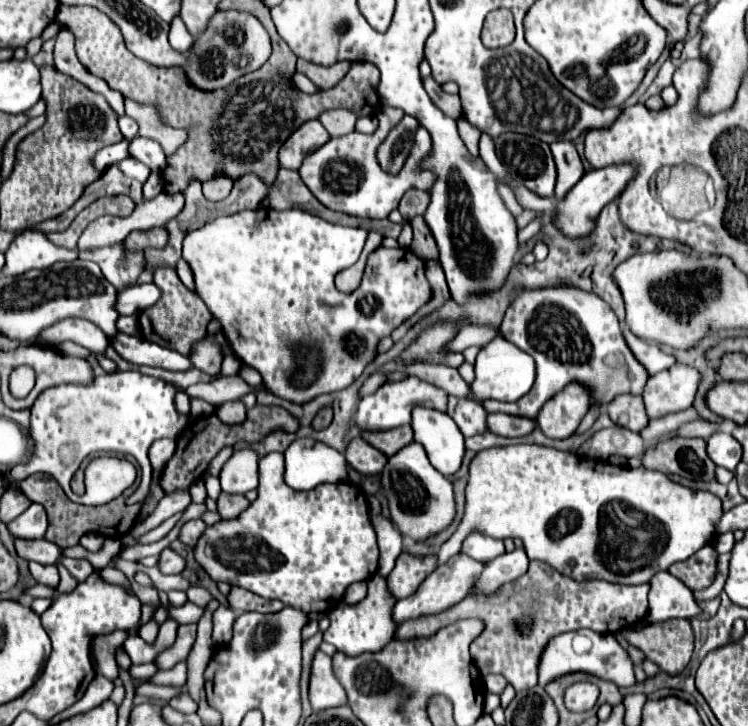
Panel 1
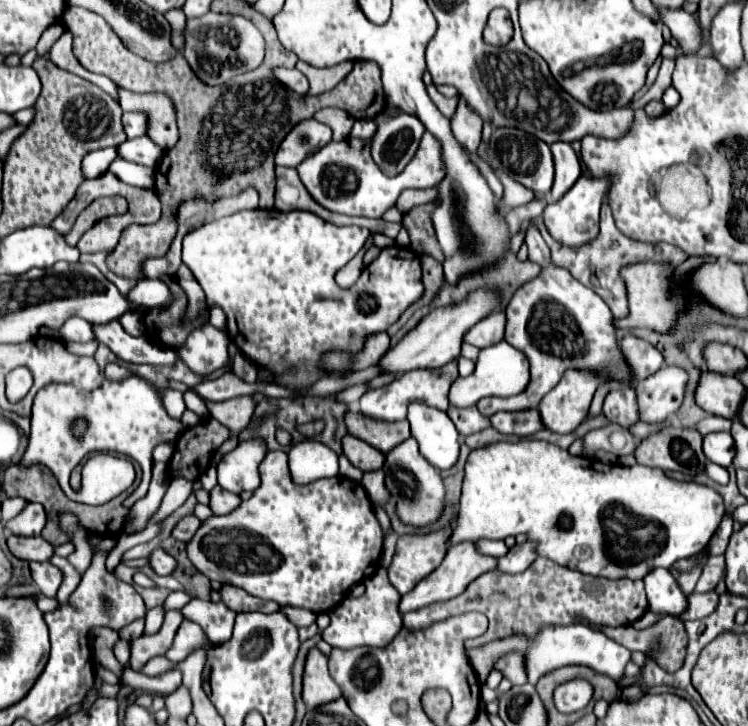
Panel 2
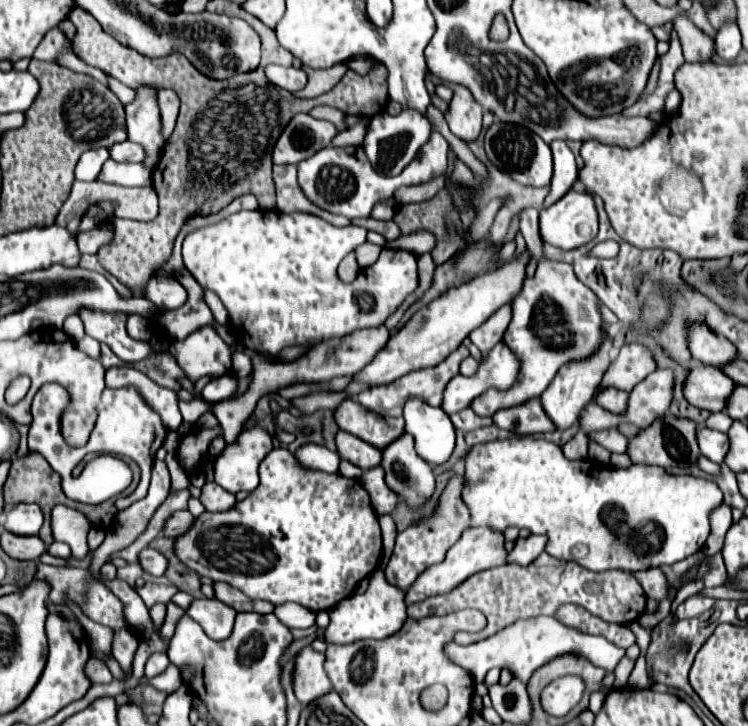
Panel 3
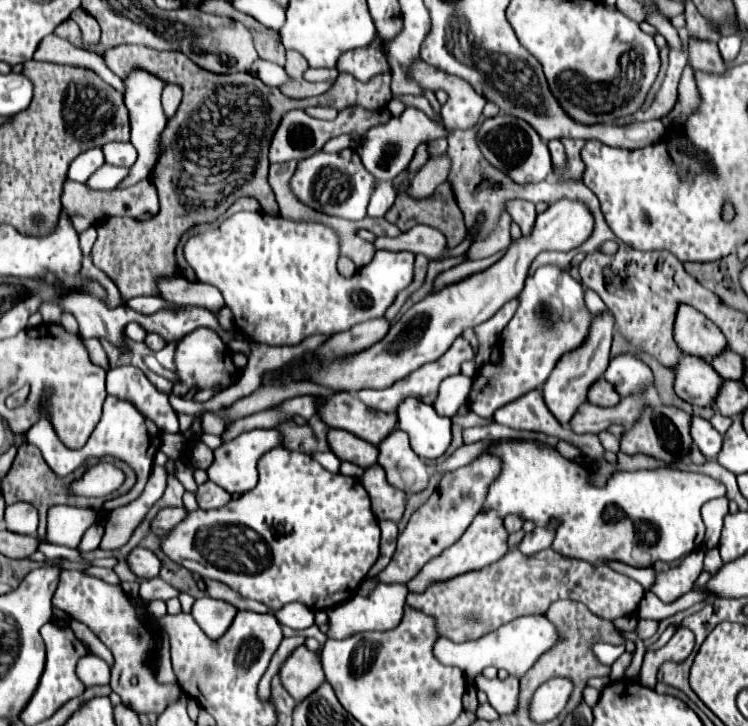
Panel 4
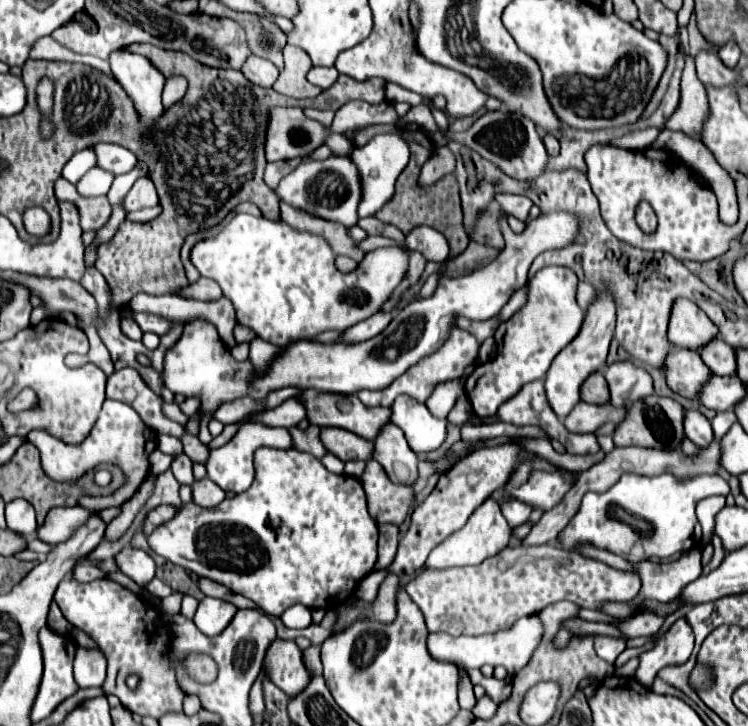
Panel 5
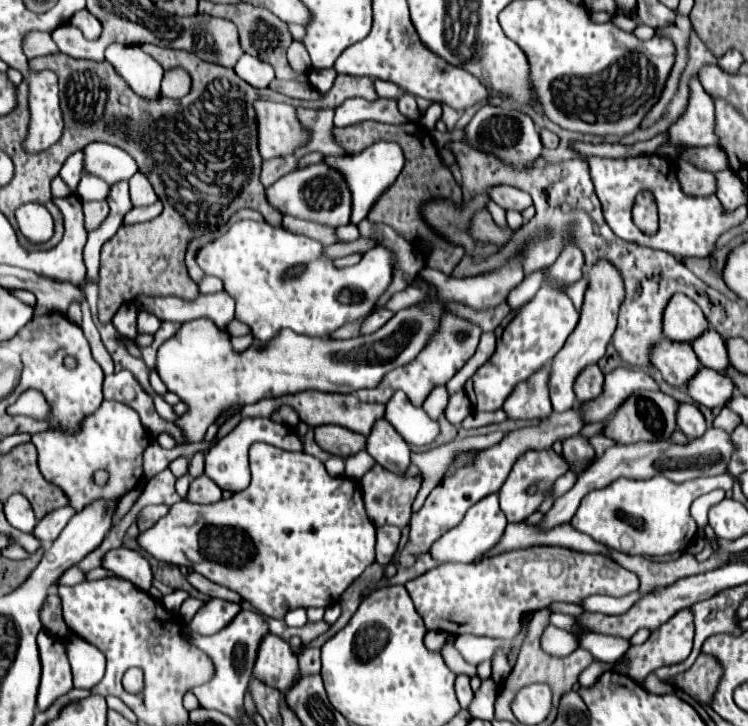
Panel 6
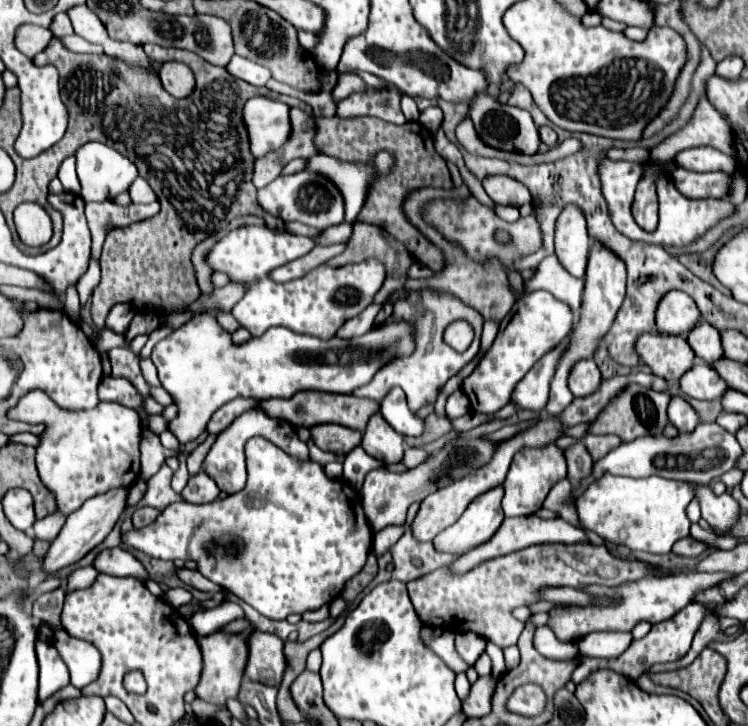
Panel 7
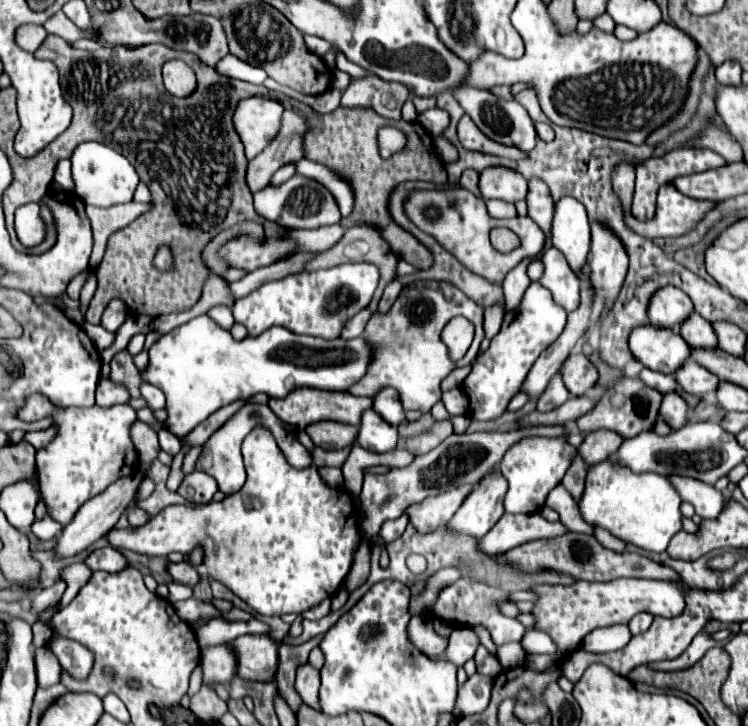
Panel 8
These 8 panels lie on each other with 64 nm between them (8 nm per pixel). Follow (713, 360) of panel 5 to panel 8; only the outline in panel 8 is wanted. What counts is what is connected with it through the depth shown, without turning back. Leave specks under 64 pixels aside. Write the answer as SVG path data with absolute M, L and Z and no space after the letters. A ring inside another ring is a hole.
M692 312L680 326L680 336L694 348L714 348L716 346L716 334L712 332L712 326L708 320L704 320L700 314Z

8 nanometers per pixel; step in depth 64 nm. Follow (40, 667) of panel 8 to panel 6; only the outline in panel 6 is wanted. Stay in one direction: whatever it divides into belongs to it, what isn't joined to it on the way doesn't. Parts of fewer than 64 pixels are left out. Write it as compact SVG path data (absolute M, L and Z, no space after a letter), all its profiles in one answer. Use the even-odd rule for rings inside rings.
M48 632L38 634L38 652L40 652L40 664L42 664L42 680L40 680L40 692L38 692L38 710L46 710L58 696L66 694L72 688L72 672L66 658L64 642L52 638Z

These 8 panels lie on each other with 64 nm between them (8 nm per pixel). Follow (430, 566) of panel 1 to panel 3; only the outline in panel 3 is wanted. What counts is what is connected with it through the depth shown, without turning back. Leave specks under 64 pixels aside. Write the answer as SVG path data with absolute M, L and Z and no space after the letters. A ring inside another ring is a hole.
M456 472L454 476L450 476L446 482L446 488L442 490L442 494L438 498L438 506L434 508L432 516L416 520L410 528L406 528L404 532L398 534L394 554L384 570L384 576L390 584L394 584L402 590L408 590L410 584L420 576L420 572L424 572L424 568L444 560L446 550L458 542L458 538L462 536L462 532L466 530L468 520L470 520L470 510L466 508L466 504L462 502L462 496L460 496L464 484L466 484L464 474Z

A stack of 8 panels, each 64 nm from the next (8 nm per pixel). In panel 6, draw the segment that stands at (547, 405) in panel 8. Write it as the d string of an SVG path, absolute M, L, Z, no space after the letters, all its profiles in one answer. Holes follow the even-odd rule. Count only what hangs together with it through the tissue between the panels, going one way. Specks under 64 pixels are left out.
M598 260L590 270L588 270L588 292L584 294L584 304L580 310L580 320L576 324L576 332L572 332L562 346L562 350L556 354L556 358L550 364L550 400L552 400L552 410L554 412L564 412L570 410L576 402L572 384L576 376L580 374L580 368L586 368L588 364L598 362L606 346L614 334L616 328L616 318L618 318L618 308L624 300L624 280L622 274L614 264L608 260Z

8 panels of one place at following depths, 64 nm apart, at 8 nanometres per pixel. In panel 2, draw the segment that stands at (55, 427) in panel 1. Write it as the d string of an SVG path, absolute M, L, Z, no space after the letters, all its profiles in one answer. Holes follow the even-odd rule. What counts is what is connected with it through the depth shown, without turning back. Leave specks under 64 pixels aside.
M132 376L122 382L104 380L102 388L92 394L80 394L80 390L68 384L48 384L34 396L32 430L28 436L30 442L24 452L22 464L32 466L40 462L56 474L58 482L68 484L74 466L90 452L118 452L130 456L142 466L142 484L134 490L132 496L124 500L124 506L130 508L148 492L152 472L152 450L162 442L174 442L180 436L182 428L184 426L180 420L172 420L164 412L158 388L140 376ZM80 416L88 420L88 430L84 438L76 442L72 438L72 420Z

